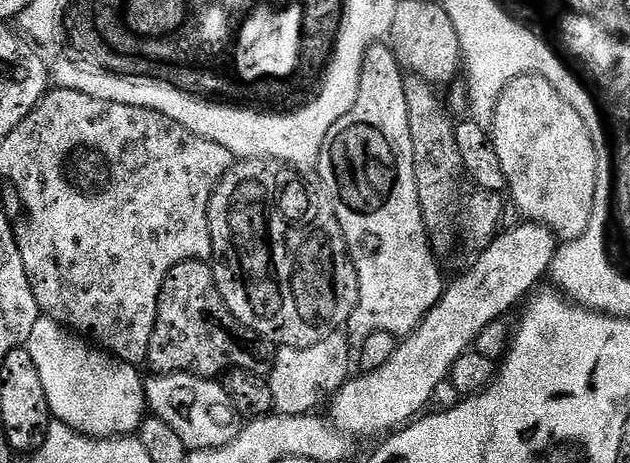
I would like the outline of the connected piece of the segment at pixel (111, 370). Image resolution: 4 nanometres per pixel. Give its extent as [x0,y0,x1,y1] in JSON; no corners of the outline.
[28,318,148,440]

